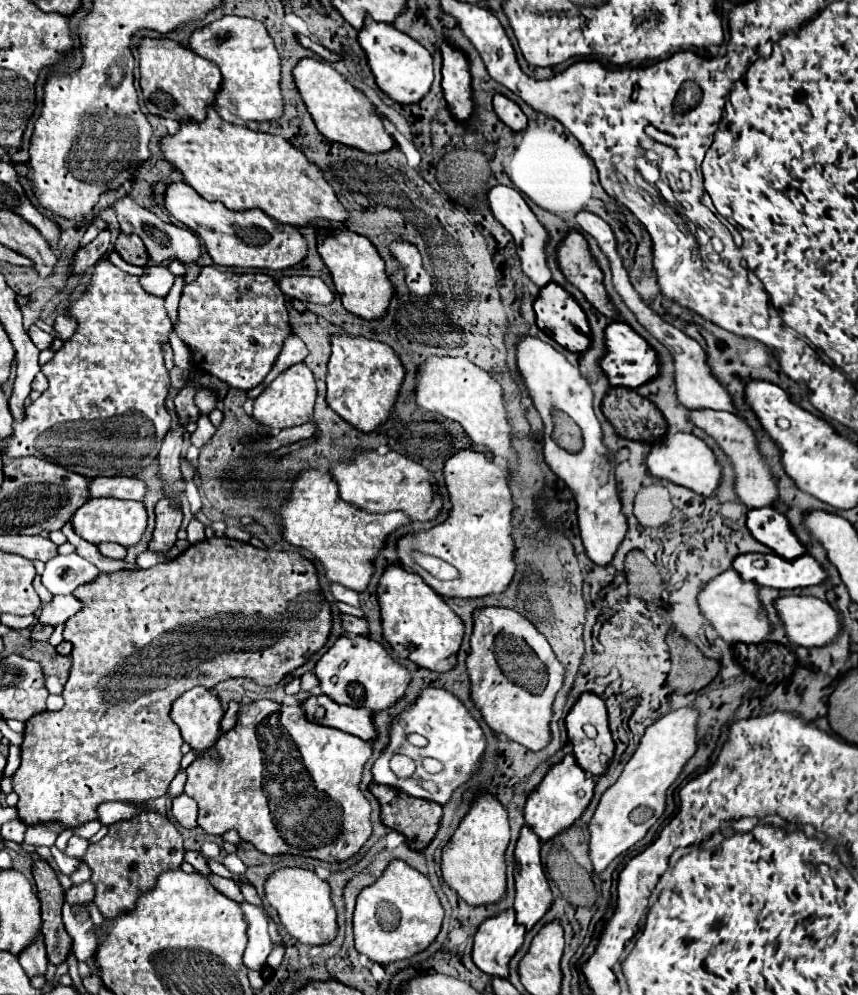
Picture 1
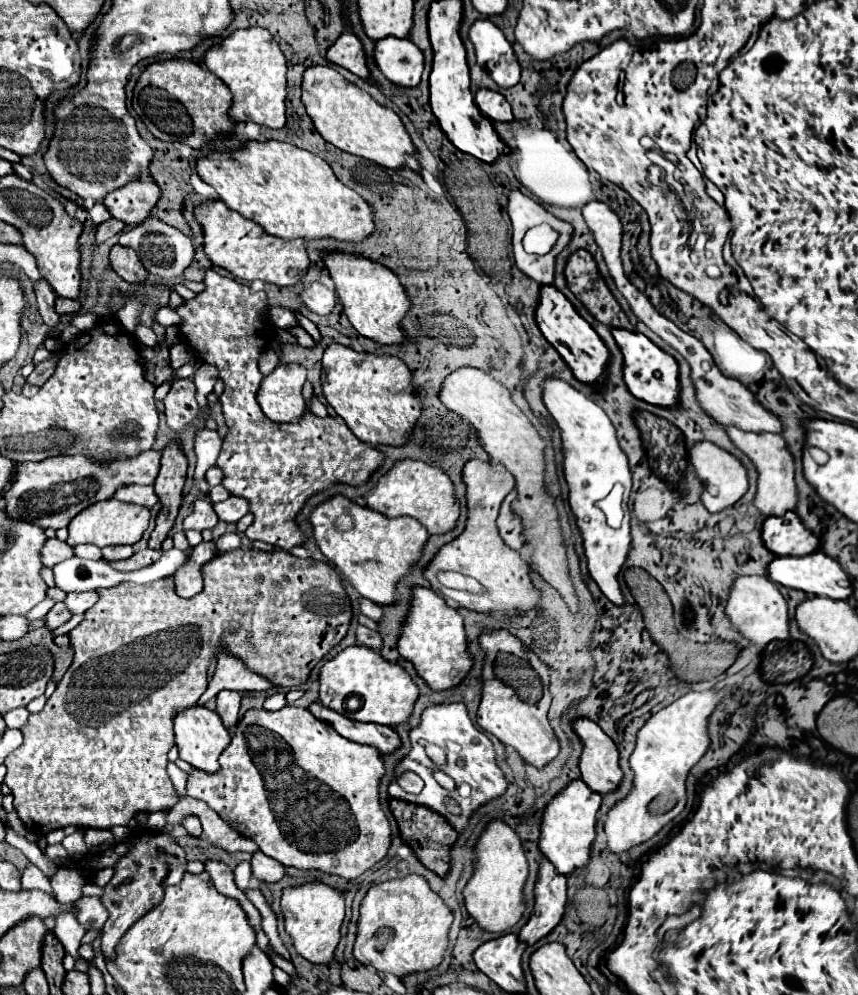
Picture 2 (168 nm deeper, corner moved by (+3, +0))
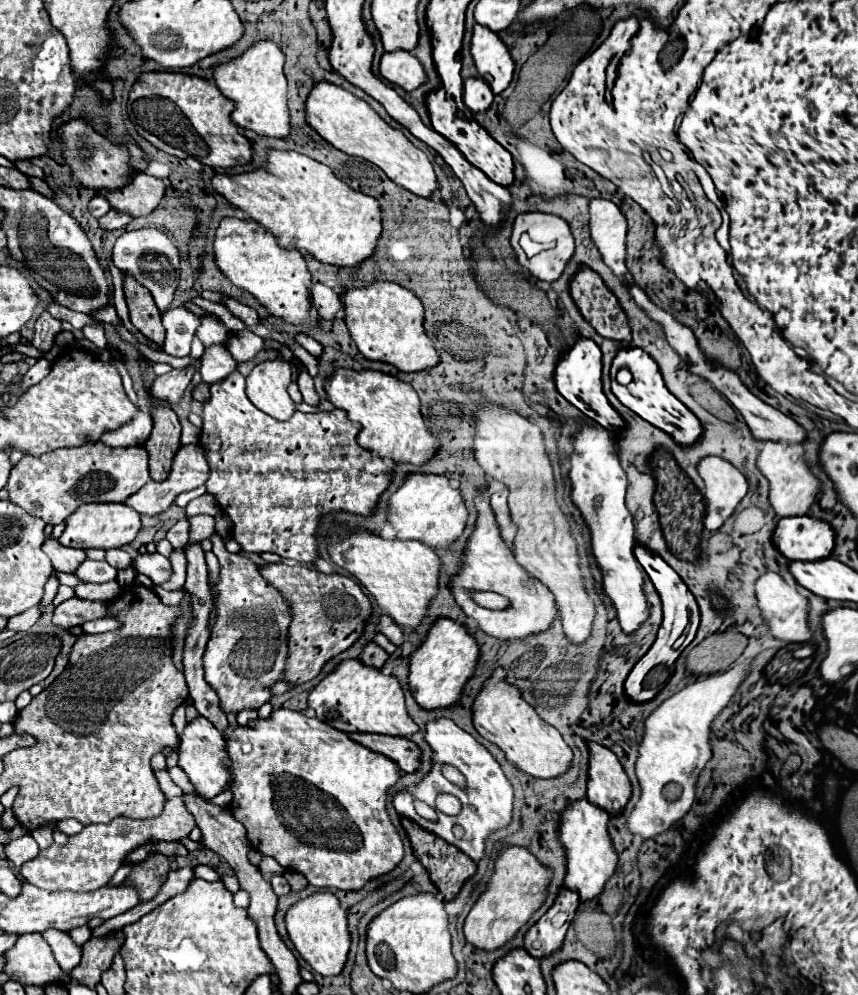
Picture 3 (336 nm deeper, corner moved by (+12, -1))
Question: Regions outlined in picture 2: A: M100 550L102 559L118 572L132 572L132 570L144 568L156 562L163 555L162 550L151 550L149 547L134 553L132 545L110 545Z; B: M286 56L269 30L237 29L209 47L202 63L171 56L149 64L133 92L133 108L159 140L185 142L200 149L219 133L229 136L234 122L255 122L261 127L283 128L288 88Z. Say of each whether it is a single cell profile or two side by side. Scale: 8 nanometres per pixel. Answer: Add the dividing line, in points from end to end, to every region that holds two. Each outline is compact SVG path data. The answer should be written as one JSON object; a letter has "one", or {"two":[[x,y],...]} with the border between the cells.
{"A":{"two":[[133,552],[124,559],[104,560]]},"B":{"two":[[201,65],[212,71],[230,91],[231,103],[227,114],[234,121]]}}

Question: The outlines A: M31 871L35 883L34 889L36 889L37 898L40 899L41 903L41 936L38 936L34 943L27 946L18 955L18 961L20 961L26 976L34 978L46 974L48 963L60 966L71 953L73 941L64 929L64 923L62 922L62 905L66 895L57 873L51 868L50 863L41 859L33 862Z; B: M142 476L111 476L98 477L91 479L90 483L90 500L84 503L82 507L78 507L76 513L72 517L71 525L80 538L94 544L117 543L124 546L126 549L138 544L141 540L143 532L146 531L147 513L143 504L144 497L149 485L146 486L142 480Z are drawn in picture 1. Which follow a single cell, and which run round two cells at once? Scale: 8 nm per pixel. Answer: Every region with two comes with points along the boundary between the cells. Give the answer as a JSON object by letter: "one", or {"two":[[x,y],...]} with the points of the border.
{"A":{"two":[[41,935],[45,955],[49,962]]},"B":{"two":[[90,497],[110,496],[141,501]]}}

